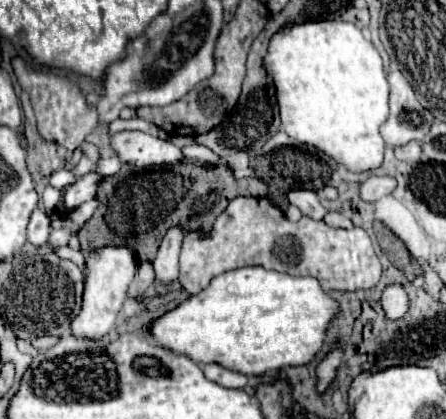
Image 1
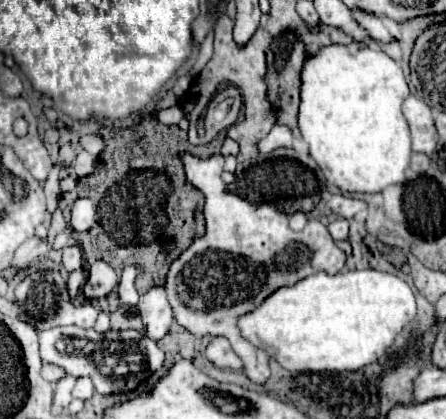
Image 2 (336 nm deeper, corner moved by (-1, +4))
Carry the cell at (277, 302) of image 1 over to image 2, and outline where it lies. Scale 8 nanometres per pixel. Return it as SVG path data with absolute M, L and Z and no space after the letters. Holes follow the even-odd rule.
M374 269L346 271L346 273L316 273L296 285L280 287L268 295L252 313L238 317L240 333L252 345L264 349L288 371L354 371L360 369L391 347L394 337L416 315L416 299L410 285L396 275Z

